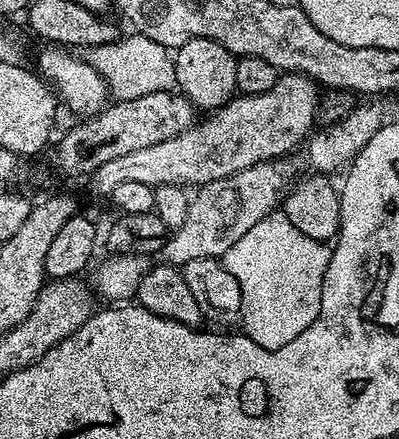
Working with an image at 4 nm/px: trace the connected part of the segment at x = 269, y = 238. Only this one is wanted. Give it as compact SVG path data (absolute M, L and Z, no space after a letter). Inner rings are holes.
M284 211L272 212L263 222L255 222L223 257L226 270L238 279L242 291L239 320L245 327L244 335L267 350L279 350L279 346L295 342L315 322L321 309L330 251L328 243L295 230Z

